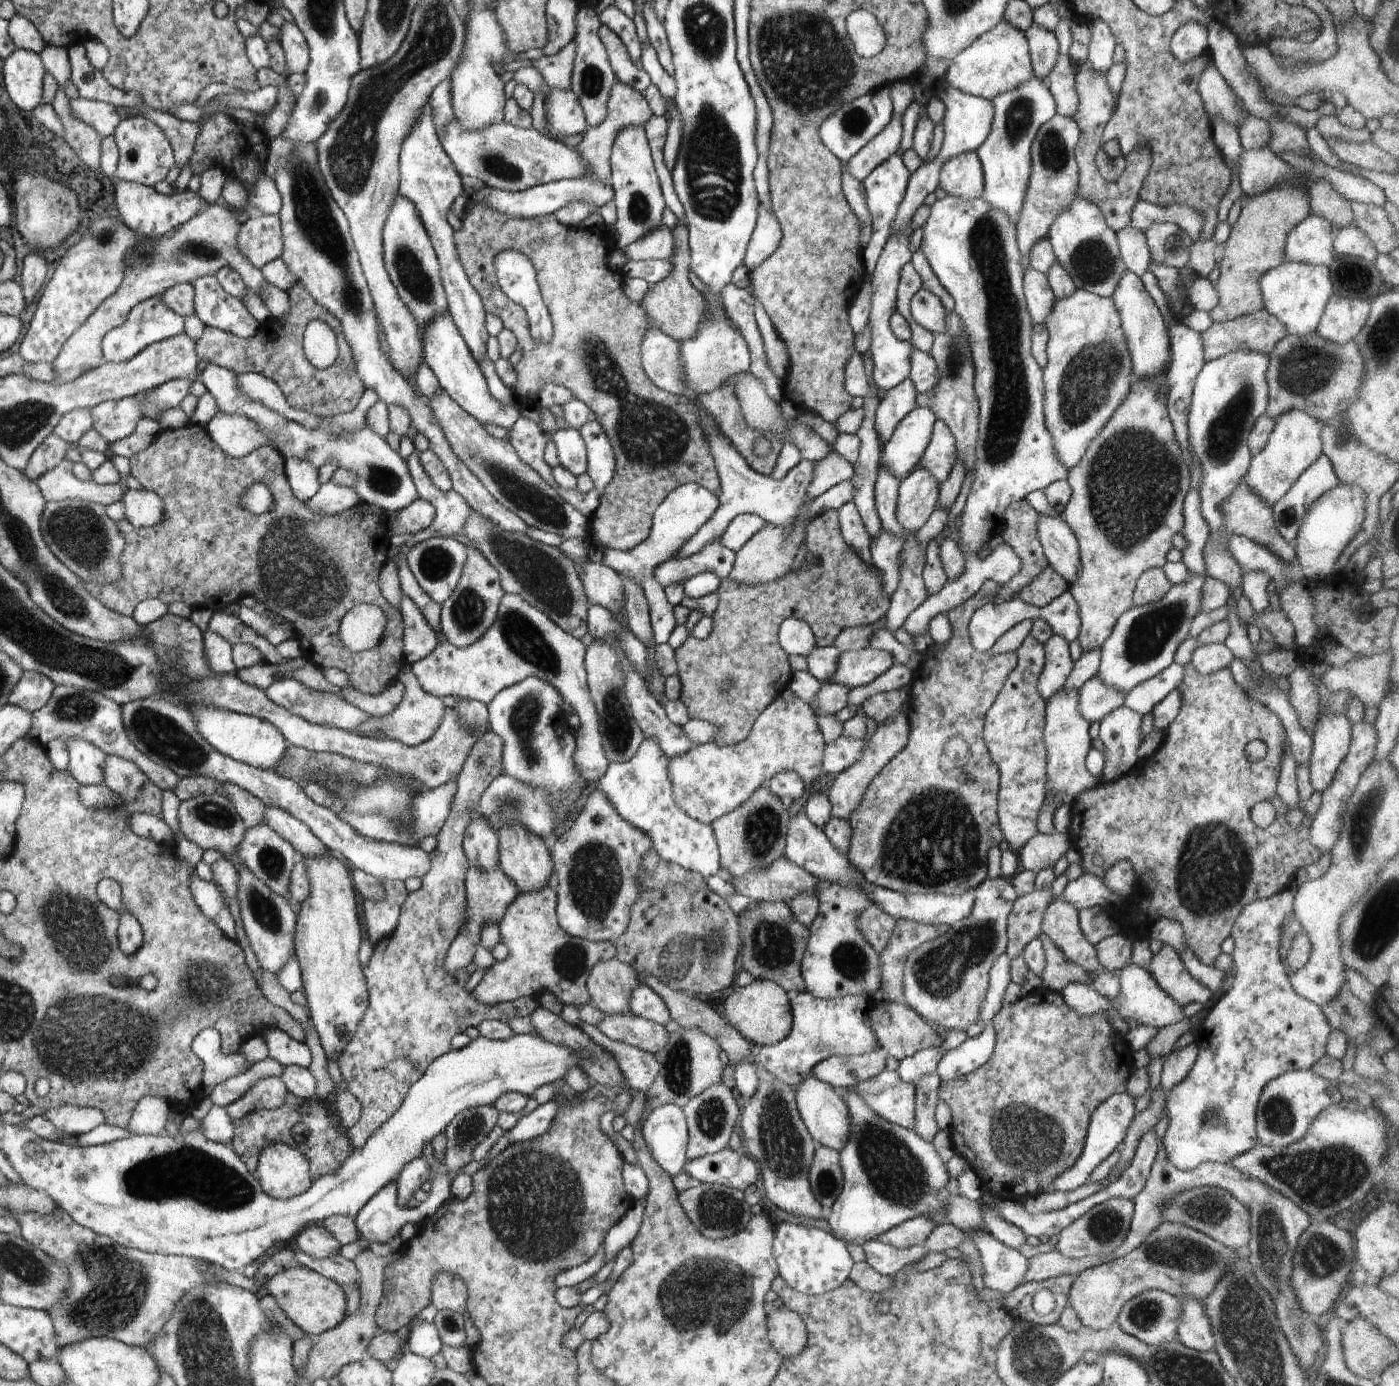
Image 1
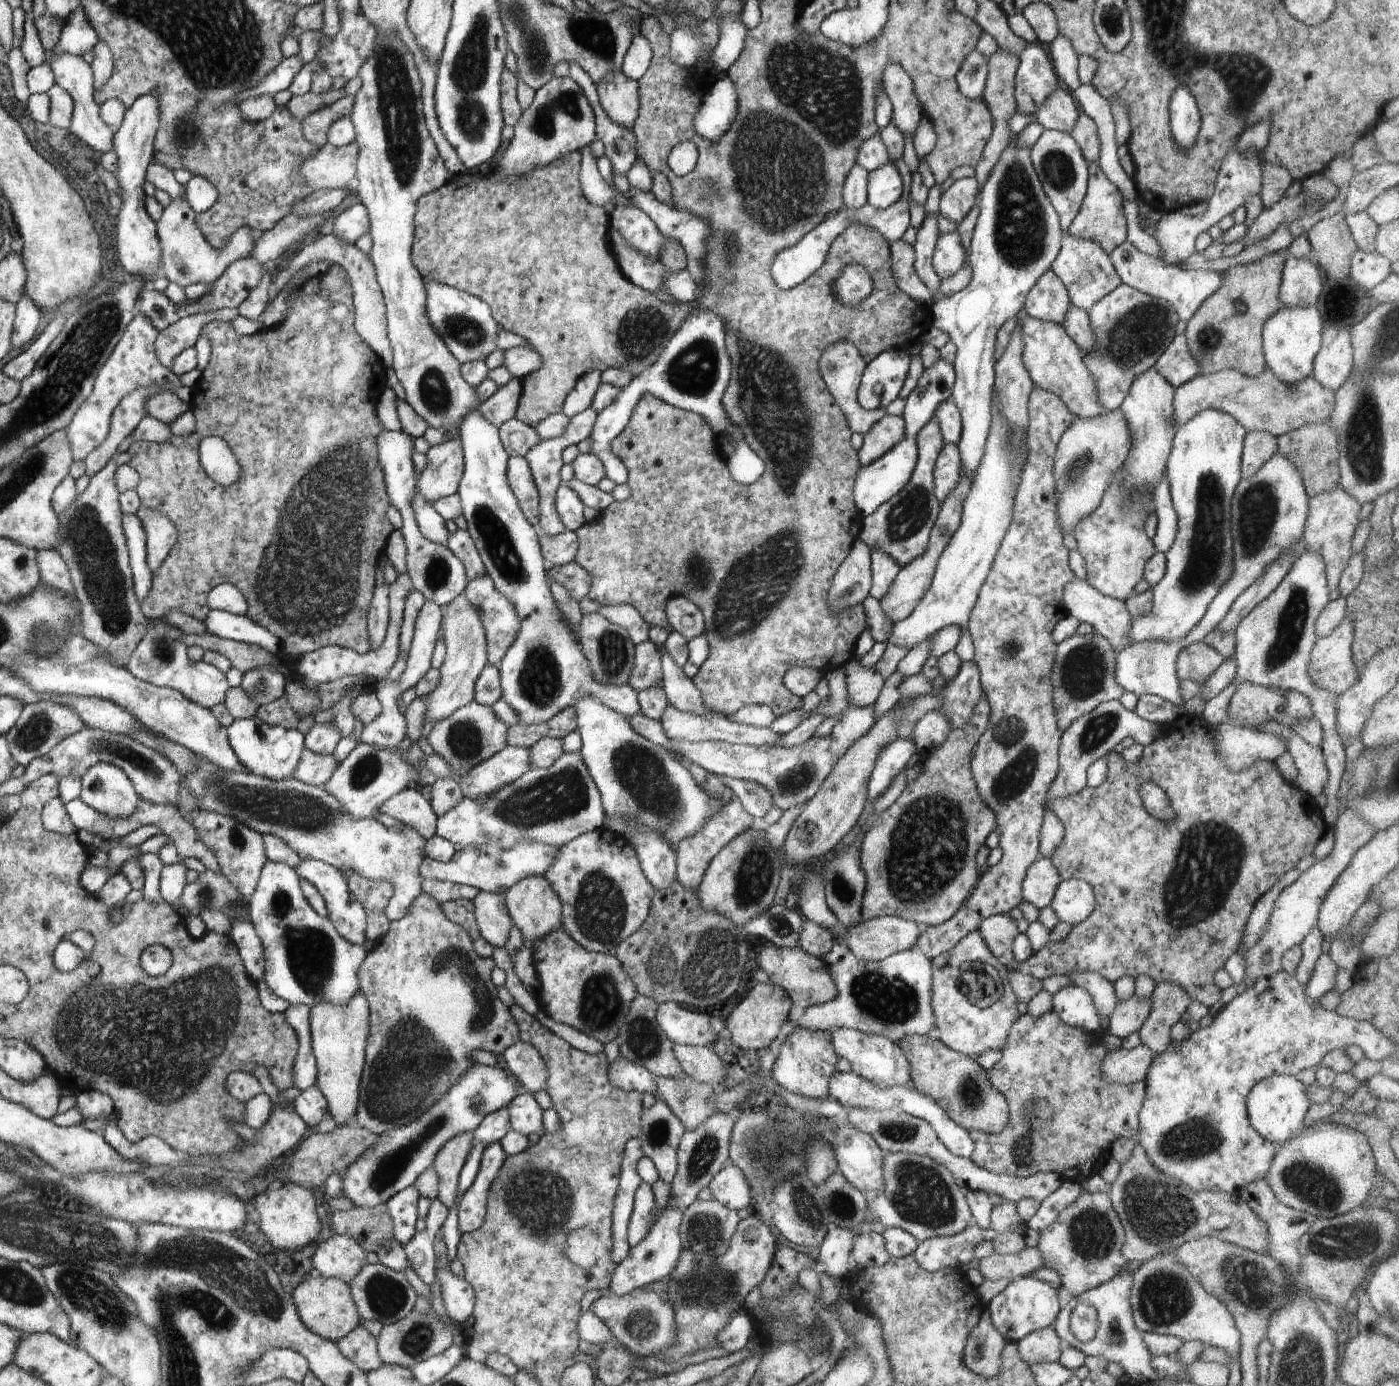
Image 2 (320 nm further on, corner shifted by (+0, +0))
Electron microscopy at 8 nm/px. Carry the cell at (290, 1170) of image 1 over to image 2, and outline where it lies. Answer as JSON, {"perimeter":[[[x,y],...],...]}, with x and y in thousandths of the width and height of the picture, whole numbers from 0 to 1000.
{"perimeter":[[[202,854],[202,856],[193,855],[188,861],[182,862],[182,870],[184,883],[192,898],[200,903],[214,903],[222,898],[230,895],[230,884],[226,875],[227,868],[222,858]]]}

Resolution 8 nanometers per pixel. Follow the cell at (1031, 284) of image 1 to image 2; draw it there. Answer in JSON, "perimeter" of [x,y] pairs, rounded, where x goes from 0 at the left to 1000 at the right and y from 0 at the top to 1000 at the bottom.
{"perimeter":[[[735,227],[728,232],[731,247],[730,259],[740,278],[753,284],[771,302],[781,302],[793,297],[786,291],[782,272],[775,263],[773,253],[759,234]]]}

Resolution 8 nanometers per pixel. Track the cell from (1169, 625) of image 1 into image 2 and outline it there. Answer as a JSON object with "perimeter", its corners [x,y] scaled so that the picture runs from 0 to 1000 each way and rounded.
{"perimeter":[[[871,295],[858,297],[841,309],[833,339],[836,359],[842,373],[841,385],[836,397],[833,399],[832,416],[823,426],[824,438],[822,443],[809,447],[806,458],[807,465],[816,462],[833,463],[847,460],[858,448],[871,425],[880,416],[881,388],[878,379],[879,369],[881,356],[887,347],[886,331],[891,312],[886,304]]]}

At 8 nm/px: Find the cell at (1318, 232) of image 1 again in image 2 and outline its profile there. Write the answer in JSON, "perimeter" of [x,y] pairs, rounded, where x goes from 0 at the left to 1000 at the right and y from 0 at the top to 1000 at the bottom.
{"perimeter":[[[920,185],[914,211],[916,222],[939,222],[945,211],[946,199],[939,187]]]}

